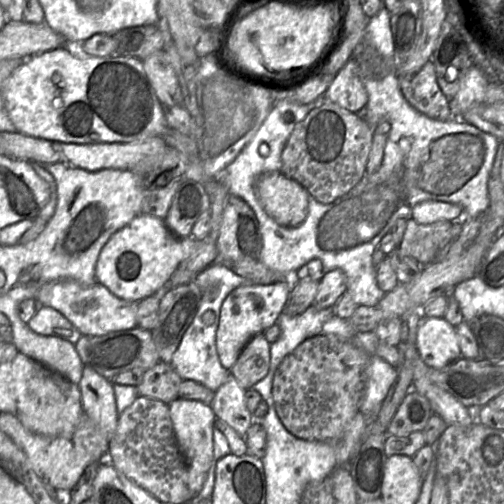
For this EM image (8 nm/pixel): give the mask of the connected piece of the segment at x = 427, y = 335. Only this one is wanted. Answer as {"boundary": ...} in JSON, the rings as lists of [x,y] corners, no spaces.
{"boundary":[[[423,317],[416,334],[416,347],[430,368],[443,368],[461,355],[456,329],[443,317]]]}

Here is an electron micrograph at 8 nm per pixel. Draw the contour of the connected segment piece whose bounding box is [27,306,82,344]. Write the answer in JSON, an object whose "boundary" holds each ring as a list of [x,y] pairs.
{"boundary":[[[39,306],[35,315],[27,324],[37,334],[59,337],[72,344],[76,344],[82,336],[59,311],[47,306]]]}

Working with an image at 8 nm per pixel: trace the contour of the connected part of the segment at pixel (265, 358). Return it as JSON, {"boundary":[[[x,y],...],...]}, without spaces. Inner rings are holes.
{"boundary":[[[263,333],[253,336],[242,349],[230,375],[244,388],[249,389],[265,377],[270,364],[270,344]]]}

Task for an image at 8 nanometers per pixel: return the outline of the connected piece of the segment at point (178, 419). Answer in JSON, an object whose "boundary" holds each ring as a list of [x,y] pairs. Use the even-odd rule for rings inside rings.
{"boundary":[[[183,398],[171,402],[169,411],[178,446],[187,462],[187,487],[195,498],[203,487],[213,459],[213,429],[216,414],[209,404]]]}

